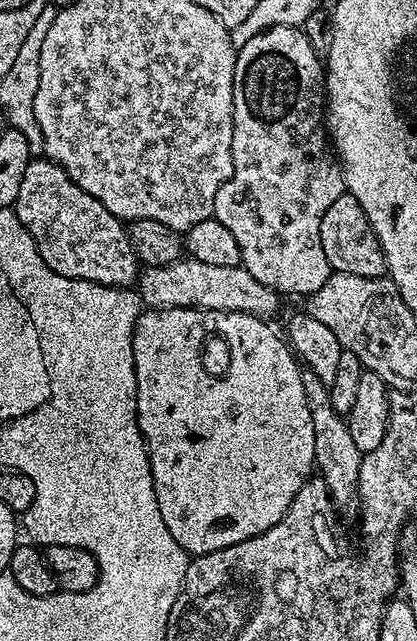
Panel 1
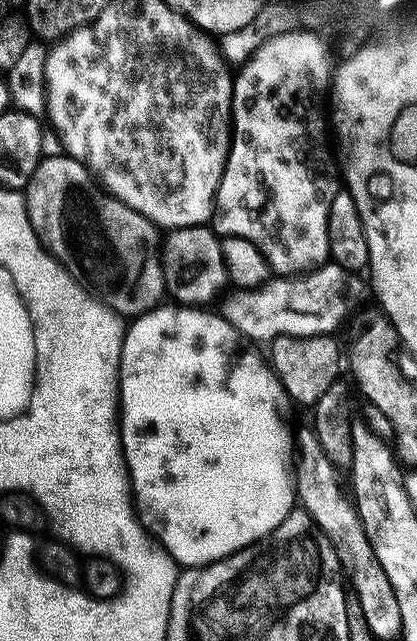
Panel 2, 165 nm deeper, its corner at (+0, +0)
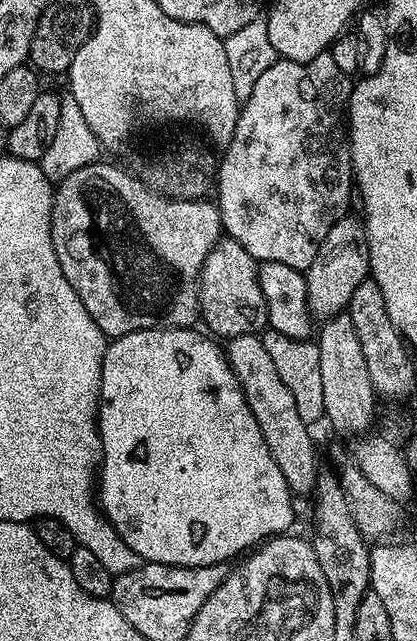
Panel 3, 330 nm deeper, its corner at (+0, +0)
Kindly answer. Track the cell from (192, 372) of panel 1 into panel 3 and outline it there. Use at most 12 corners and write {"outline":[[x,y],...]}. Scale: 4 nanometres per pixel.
{"outline":[[203,331],[105,347],[98,507],[149,564],[231,561],[294,493]]}

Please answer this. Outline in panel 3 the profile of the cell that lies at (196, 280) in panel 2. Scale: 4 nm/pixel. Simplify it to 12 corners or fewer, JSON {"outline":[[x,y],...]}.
{"outline":[[231,238],[200,271],[213,337],[263,333],[258,262]]}

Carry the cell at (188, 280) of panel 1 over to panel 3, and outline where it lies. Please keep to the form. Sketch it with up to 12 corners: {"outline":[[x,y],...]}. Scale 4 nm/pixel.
{"outline":[[343,216],[305,271],[313,317],[343,313],[369,277],[363,223]]}

